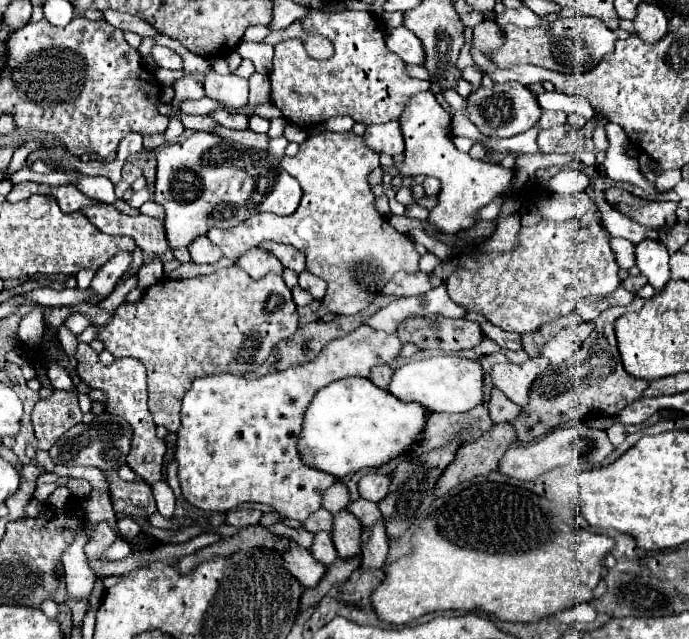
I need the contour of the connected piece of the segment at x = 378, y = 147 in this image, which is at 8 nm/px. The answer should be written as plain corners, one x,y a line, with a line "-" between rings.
398,120
368,126
366,134
364,134
364,142
376,152
386,152
390,156
402,154
404,152
404,136
400,130
402,128
400,128

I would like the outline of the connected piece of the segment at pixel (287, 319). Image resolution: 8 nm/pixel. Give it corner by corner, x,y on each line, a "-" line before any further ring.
238,264
220,268
208,276
196,276
190,280
160,280
150,286
140,304
120,304
112,322
102,326
98,338
104,342
116,358
130,356
140,358
148,370
148,408
156,426
164,426
168,432
180,428
180,402
190,390
196,378
228,372
246,374
256,370
272,354
272,348
290,338
298,328
298,312
292,300
292,292
282,280
268,272
262,280
250,280

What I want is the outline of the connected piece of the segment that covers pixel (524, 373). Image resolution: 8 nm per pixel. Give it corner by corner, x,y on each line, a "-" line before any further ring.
544,356
528,358
522,364
494,364
490,370
492,382
496,388
500,388
514,404
524,406
528,400
528,388
530,384
548,368
548,360

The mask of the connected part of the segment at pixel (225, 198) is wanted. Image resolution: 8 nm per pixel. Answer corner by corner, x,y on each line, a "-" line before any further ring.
194,132
178,144
164,144
156,160
154,202
166,210
164,228
172,248
186,248
212,226
232,228
258,212
288,216
302,198
300,184
266,150
246,148
210,132

